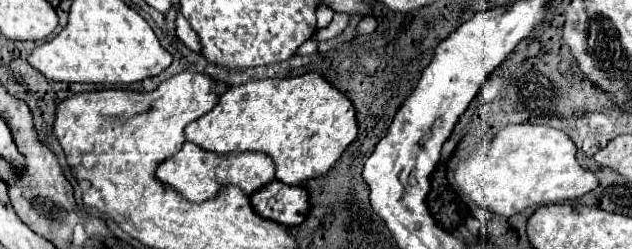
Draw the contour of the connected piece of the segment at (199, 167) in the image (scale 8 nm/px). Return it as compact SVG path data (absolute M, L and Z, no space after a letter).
M185 142L181 152L175 156L167 158L165 162L159 164L157 176L163 184L175 188L179 194L183 194L191 202L205 202L213 198L223 186L235 184L239 186L245 194L253 194L265 184L275 180L275 162L261 152L231 153L223 156L215 156L211 152L203 152L199 146Z

